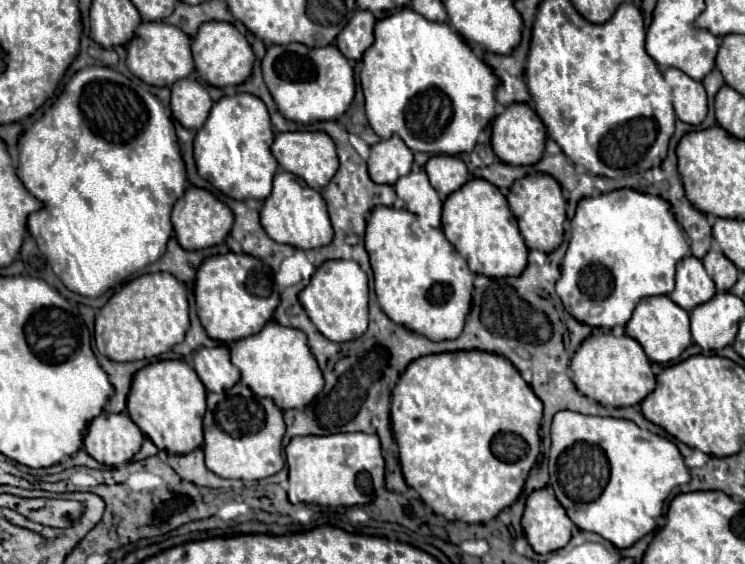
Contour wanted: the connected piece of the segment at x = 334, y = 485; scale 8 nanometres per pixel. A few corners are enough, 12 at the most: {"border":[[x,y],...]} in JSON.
{"border":[[377,435],[293,437],[289,501],[367,505],[385,485]]}

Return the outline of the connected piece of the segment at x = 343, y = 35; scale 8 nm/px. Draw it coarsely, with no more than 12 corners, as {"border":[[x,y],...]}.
{"border":[[355,11],[337,37],[347,59],[361,61],[373,45],[371,11]]}

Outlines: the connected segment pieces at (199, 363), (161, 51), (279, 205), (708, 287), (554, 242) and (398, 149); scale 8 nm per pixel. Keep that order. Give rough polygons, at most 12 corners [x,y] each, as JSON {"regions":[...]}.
{"regions":[[[227,347],[195,353],[207,391],[223,393],[239,381]],[[141,23],[127,67],[171,87],[193,71],[191,39],[175,25]],[[287,171],[261,209],[273,241],[329,245],[321,193]],[[695,257],[677,263],[669,295],[691,311],[717,293],[713,279]],[[551,175],[515,181],[507,195],[529,249],[561,245],[567,203]],[[393,135],[371,147],[369,177],[395,185],[413,153]]]}

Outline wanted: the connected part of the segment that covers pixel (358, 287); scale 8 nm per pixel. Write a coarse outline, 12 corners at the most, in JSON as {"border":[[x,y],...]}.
{"border":[[323,263],[299,301],[335,343],[367,331],[367,275]]}

